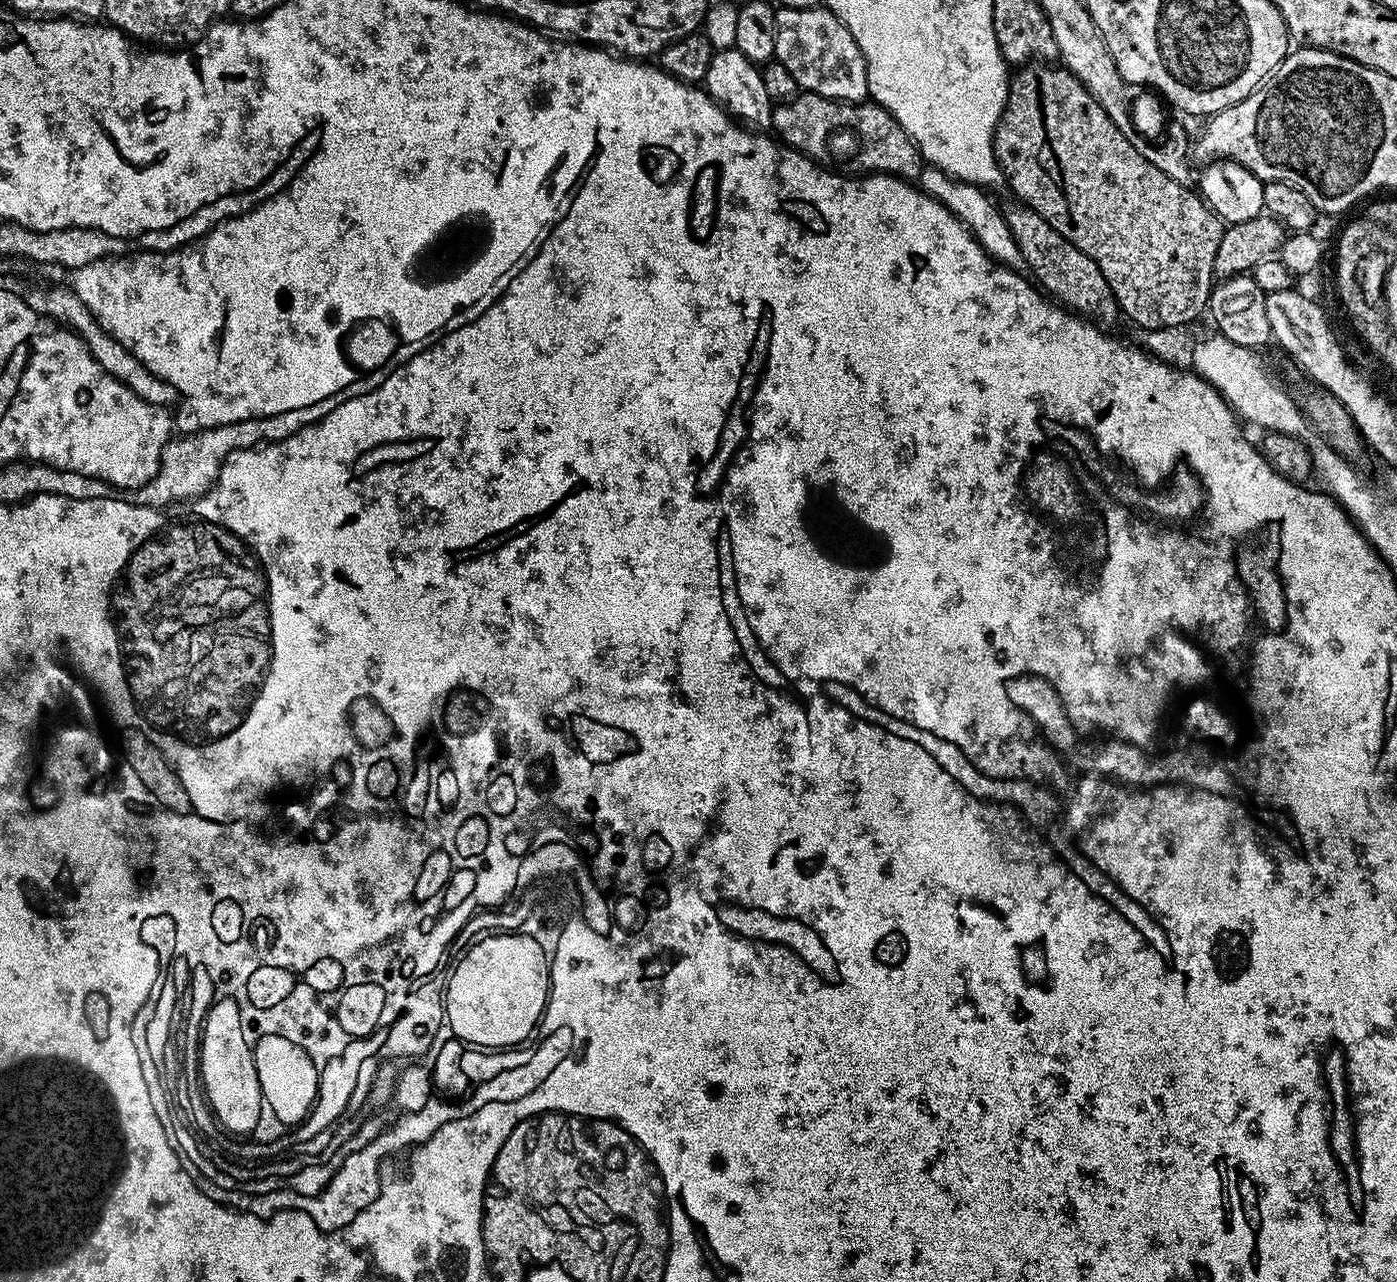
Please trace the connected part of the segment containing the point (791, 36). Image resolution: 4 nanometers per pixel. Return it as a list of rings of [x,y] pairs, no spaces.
[[[827,6],[815,8],[776,8],[776,54],[775,63],[790,70],[794,82],[805,92],[813,92],[831,100],[842,100],[850,104],[859,104],[869,99],[868,63],[864,61],[858,42]]]

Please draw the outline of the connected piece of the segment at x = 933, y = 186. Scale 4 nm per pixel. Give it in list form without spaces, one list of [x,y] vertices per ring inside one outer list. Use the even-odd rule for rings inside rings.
[[[925,165],[916,179],[920,190],[932,196],[970,229],[971,234],[989,257],[1006,268],[1020,270],[1024,268],[1024,259],[1017,243],[1014,242],[1009,226],[1006,225],[1003,211],[986,196],[979,185],[966,183],[956,177],[948,176],[940,168]]]

